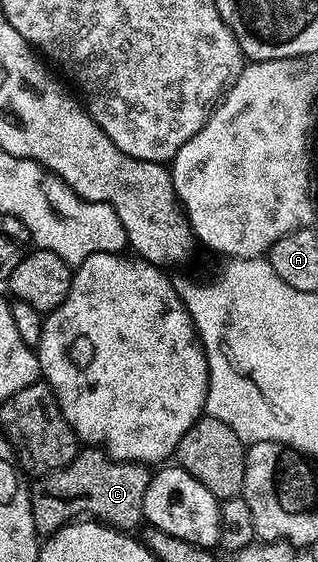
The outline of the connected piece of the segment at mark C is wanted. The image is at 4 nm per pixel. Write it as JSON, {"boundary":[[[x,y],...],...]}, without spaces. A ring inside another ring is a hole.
{"boundary":[[[85,447],[78,452],[77,458],[67,467],[54,473],[44,474],[32,482],[29,498],[31,515],[35,519],[38,534],[52,535],[56,529],[64,529],[69,522],[81,518],[96,519],[102,526],[112,527],[118,531],[133,531],[143,521],[143,495],[147,495],[147,483],[151,476],[148,464],[139,461],[116,461],[100,447]]]}

